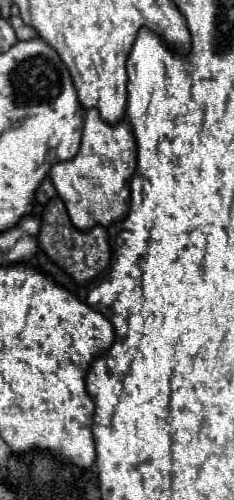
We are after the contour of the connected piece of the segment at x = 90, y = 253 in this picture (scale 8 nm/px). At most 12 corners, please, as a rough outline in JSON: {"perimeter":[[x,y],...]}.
{"perimeter":[[60,197],[42,213],[38,243],[76,283],[112,255],[106,227],[76,229]]}

